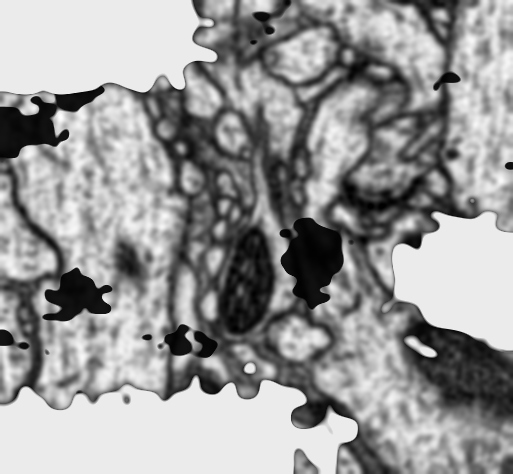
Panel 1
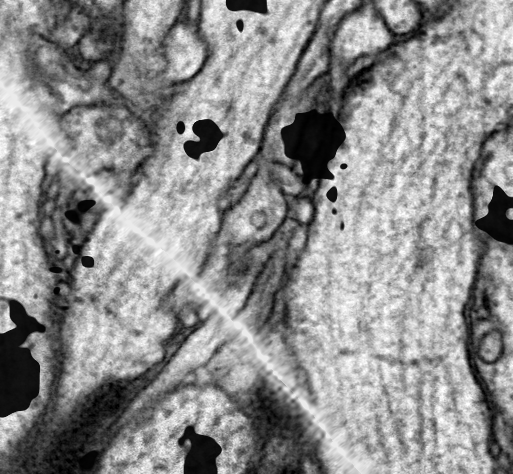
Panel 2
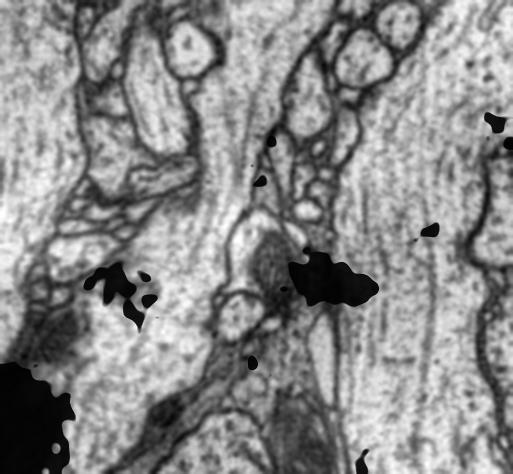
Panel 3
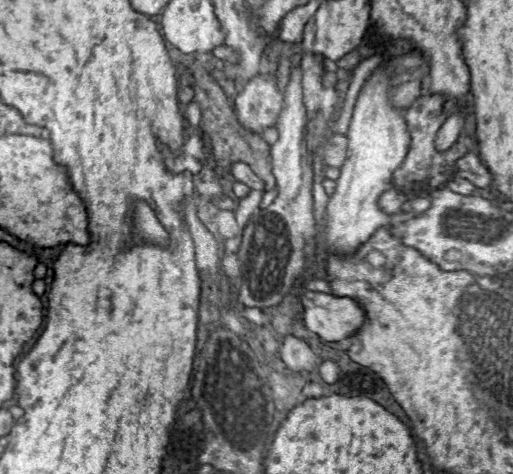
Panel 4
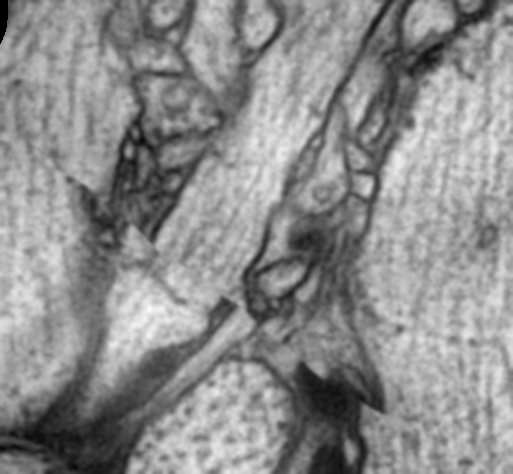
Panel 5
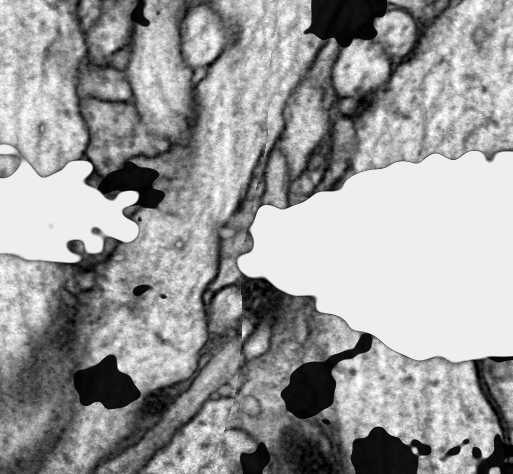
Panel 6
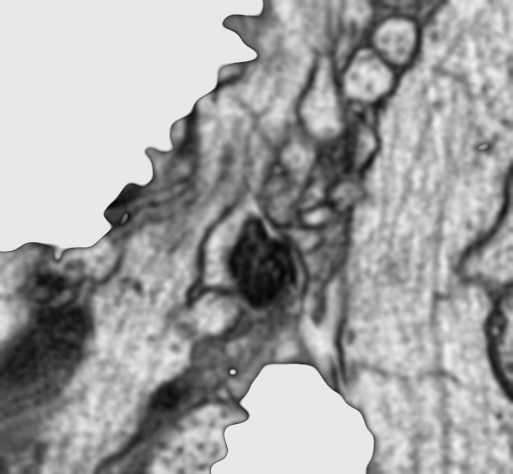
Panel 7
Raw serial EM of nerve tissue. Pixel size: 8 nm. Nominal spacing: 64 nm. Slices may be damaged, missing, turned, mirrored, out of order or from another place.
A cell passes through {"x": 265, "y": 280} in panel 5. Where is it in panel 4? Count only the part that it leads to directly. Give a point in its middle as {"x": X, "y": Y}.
{"x": 331, "y": 317}

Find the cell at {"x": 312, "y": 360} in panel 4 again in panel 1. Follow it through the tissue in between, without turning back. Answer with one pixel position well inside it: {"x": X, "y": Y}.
{"x": 263, "y": 374}

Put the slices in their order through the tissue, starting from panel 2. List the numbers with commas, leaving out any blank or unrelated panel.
2, 5, 6, 3, 7, 1, 4

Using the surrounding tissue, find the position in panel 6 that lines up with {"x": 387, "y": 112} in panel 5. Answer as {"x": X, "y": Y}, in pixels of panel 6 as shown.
{"x": 327, "y": 157}

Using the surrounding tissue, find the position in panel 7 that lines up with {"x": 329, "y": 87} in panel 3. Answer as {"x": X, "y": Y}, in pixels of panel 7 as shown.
{"x": 342, "y": 100}

